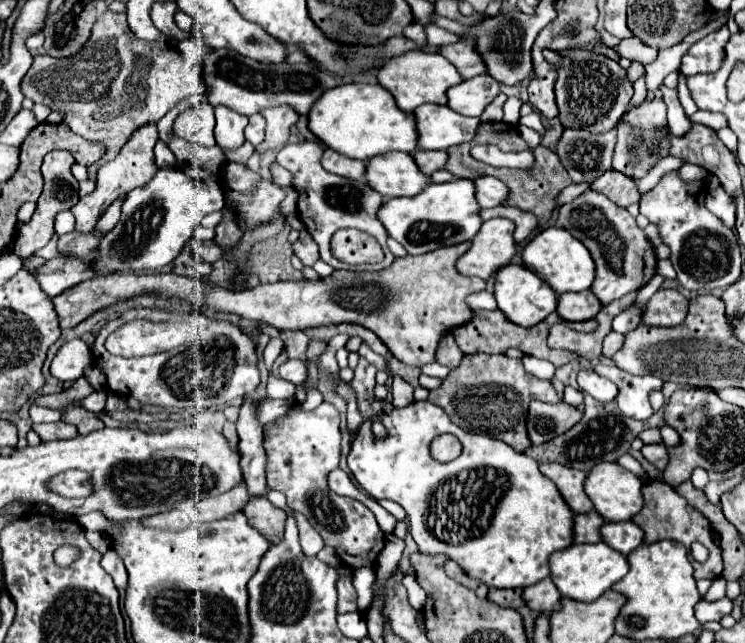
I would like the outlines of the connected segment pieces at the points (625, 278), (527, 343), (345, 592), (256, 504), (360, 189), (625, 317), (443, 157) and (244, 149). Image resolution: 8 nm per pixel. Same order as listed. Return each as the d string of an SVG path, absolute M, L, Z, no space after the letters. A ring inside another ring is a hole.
M588 188L572 202L560 206L556 222L590 250L592 260L596 262L596 278L590 290L596 294L602 306L632 290L640 290L656 274L654 248L646 240L644 232L636 226L634 216L630 216L628 210L618 208L604 194Z
M474 310L474 316L472 316L472 322L466 322L464 326L458 326L456 330L452 330L452 336L456 338L460 350L464 354L476 354L476 352L486 352L486 354L504 354L508 348L518 348L520 352L528 354L528 356L536 356L536 358L542 358L542 360L548 360L552 362L554 366L564 366L566 360L564 360L564 350L552 350L548 344L546 344L546 338L548 338L548 330L562 322L562 318L558 318L558 314L550 314L548 318L544 318L540 324L532 326L532 328L520 328L516 324L512 324L500 310Z
M338 566L340 578L336 584L338 590L338 614L346 614L346 612L356 612L358 604L356 604L356 590L352 586L352 570L346 566Z
M252 498L248 500L246 508L242 510L248 518L248 524L252 524L260 534L268 538L270 544L280 542L284 538L284 522L286 522L286 512L272 506L268 498Z
M298 142L298 144L286 144L276 156L276 162L280 166L284 166L286 170L290 170L290 174L292 174L292 184L298 192L298 216L304 222L310 236L314 238L314 242L318 244L320 258L338 270L342 268L342 270L352 270L352 272L378 272L378 270L388 268L394 260L394 254L386 246L388 232L384 230L384 226L376 218L376 212L382 206L384 198L380 194L376 194L364 180L358 180L358 182L346 180L342 176L326 172L320 164L322 152L324 152L324 144L320 144L320 142ZM338 228L360 228L360 230L370 232L378 240L378 244L382 246L386 258L380 264L362 264L362 266L342 264L340 260L336 260L330 254L330 236Z
M630 306L628 310L620 312L620 314L614 318L614 322L612 322L612 330L620 332L620 334L626 334L626 332L630 332L630 330L634 330L636 326L642 324L640 316L642 316L642 308L638 308L638 306Z
M416 150L416 152L412 154L412 158L414 158L414 162L420 166L420 172L432 176L436 170L444 168L444 164L446 164L446 160L448 160L448 154L446 154L444 150L440 150L440 152Z
M244 142L244 146L240 146L238 150L234 150L234 152L228 152L226 154L226 158L228 158L228 162L246 162L250 156L252 156L252 150L254 146L250 146L250 142Z

